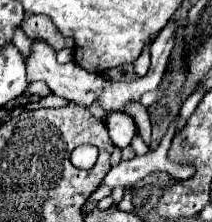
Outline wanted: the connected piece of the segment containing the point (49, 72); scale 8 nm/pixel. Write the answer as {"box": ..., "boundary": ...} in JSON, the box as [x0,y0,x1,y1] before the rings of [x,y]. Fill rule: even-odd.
{"box":[27,20,179,114],"boundary":[[[169,20],[167,26],[161,30],[161,34],[155,38],[155,42],[151,44],[151,68],[147,72],[147,76],[135,80],[135,82],[129,82],[129,84],[121,84],[121,82],[113,82],[113,80],[105,80],[101,74],[89,74],[87,70],[83,70],[81,66],[61,66],[57,60],[55,60],[55,50],[49,48],[47,44],[43,42],[33,42],[33,54],[27,62],[27,78],[29,82],[35,82],[35,80],[43,80],[47,82],[47,86],[51,88],[51,92],[55,96],[61,96],[73,104],[81,104],[81,106],[91,106],[93,102],[97,102],[107,114],[111,112],[125,112],[125,106],[129,102],[139,102],[139,98],[149,92],[149,90],[155,90],[163,78],[163,72],[167,68],[167,62],[169,62],[169,56],[171,56],[171,50],[175,46],[175,34],[177,34],[177,28],[179,24],[175,20]]]}

